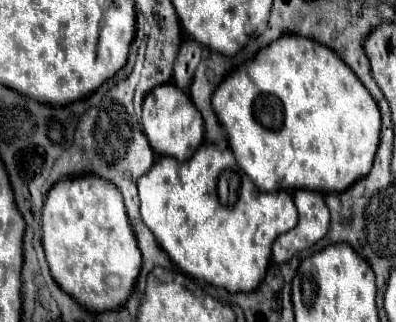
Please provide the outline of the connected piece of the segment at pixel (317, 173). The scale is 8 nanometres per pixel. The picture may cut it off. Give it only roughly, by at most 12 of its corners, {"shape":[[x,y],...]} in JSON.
{"shape":[[284,33],[212,95],[262,193],[346,191],[380,111]]}

